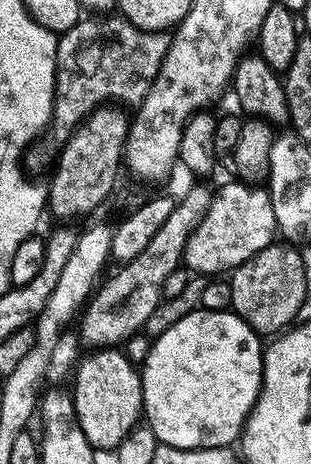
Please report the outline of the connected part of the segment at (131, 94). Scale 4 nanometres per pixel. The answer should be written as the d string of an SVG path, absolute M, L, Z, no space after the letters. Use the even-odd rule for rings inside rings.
M113 16L82 17L66 34L58 37L53 120L40 141L24 151L26 167L34 166L37 170L48 167L73 130L98 106L110 100L139 104L147 96L165 59L170 35L159 30L144 30L120 16L109 17Z

